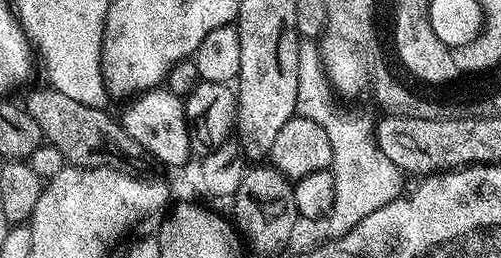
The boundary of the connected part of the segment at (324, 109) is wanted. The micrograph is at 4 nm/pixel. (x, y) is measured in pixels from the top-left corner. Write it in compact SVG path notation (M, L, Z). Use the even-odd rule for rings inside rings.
M310 39L303 40L298 47L294 111L295 116L322 125L330 142L332 159L329 170L336 184L336 199L333 200L333 211L327 214L324 224L328 229L327 236L336 239L352 231L357 223L384 207L385 203L401 196L404 175L378 147L373 119L371 121L364 113L358 119L351 119L334 103L332 95L334 89L322 70L317 44Z

